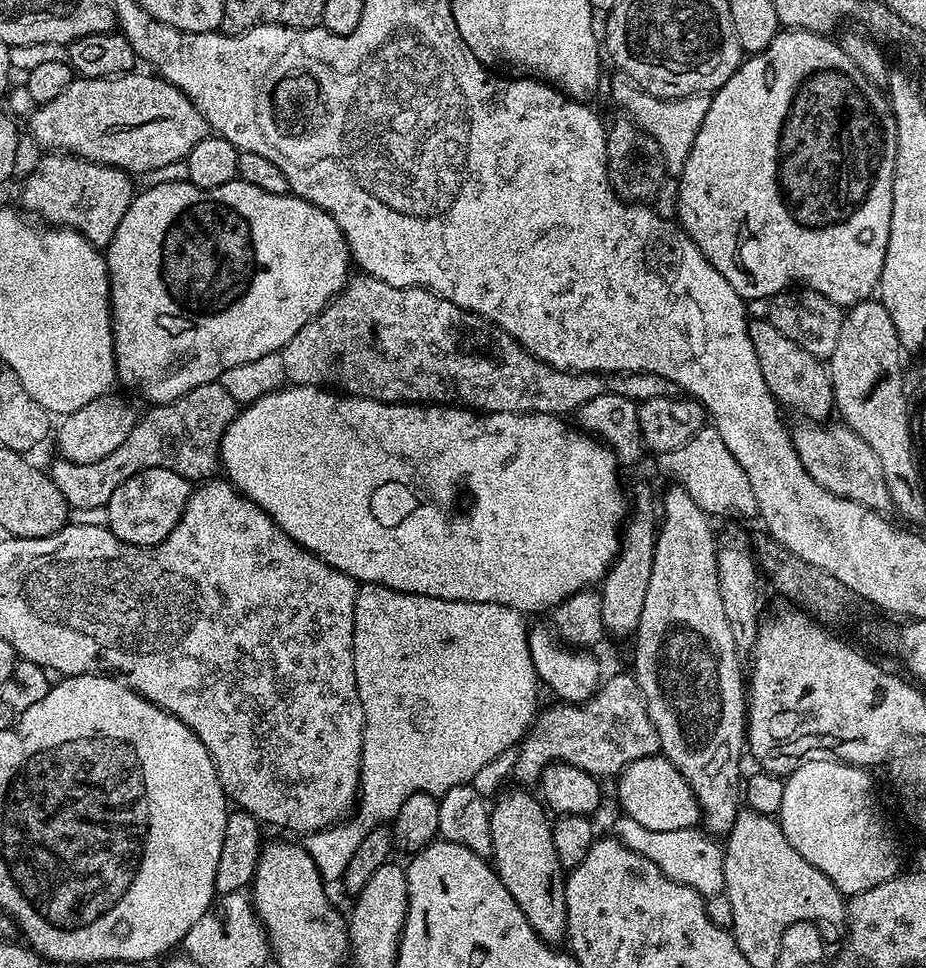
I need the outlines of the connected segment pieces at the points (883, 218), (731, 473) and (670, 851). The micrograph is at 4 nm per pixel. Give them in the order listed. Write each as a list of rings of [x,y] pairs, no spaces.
[[[794,28],[777,32],[774,42],[770,42],[770,46],[766,46],[766,50],[749,55],[741,63],[740,67],[736,69],[736,73],[721,88],[711,93],[711,97],[712,105],[710,106],[710,110],[706,110],[706,118],[702,118],[702,126],[694,138],[694,146],[690,146],[690,154],[686,158],[684,167],[679,169],[678,172],[678,176],[680,176],[680,189],[676,192],[677,214],[675,213],[675,215],[678,217],[678,223],[683,228],[684,233],[694,241],[698,246],[698,250],[702,250],[702,254],[710,262],[710,266],[714,266],[714,270],[718,270],[718,274],[722,274],[722,278],[726,278],[726,282],[730,282],[730,286],[734,286],[736,293],[746,302],[752,302],[752,300],[767,301],[769,298],[777,296],[779,292],[791,289],[793,286],[813,288],[815,292],[826,294],[826,298],[830,298],[835,304],[841,306],[861,304],[863,300],[869,299],[880,287],[882,262],[886,258],[886,242],[890,238],[890,210],[892,209],[892,187],[894,186],[896,127],[894,126],[894,118],[892,117],[892,105],[887,95],[877,85],[871,84],[862,74],[862,70],[858,70],[858,66],[854,62],[850,62],[850,54],[843,52],[835,39],[818,32],[804,32],[800,28]]]
[[[715,427],[701,428],[690,442],[672,452],[663,453],[664,468],[672,472],[672,480],[680,484],[698,502],[703,512],[709,517],[716,516],[752,516],[757,515],[754,490],[750,490],[750,478],[746,478],[746,470],[738,466],[734,454],[726,450],[726,442],[722,442],[719,431]]]
[[[618,817],[613,832],[627,848],[634,850],[654,862],[664,876],[680,885],[690,886],[695,892],[707,898],[723,893],[725,884],[725,864],[723,847],[716,844],[709,835],[700,834],[697,829],[654,831],[639,825],[633,819]]]

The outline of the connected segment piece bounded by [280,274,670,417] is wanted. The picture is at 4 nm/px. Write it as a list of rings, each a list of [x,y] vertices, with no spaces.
[[[356,274],[343,290],[280,352],[286,381],[292,384],[313,384],[315,388],[339,390],[350,396],[363,396],[383,404],[438,404],[459,406],[481,414],[515,412],[563,417],[564,412],[575,413],[590,398],[607,391],[627,400],[643,402],[669,395],[666,378],[649,372],[625,372],[605,377],[599,372],[563,372],[551,368],[528,351],[506,330],[492,324],[485,316],[467,312],[454,306],[427,288],[399,288],[390,286],[367,274]]]

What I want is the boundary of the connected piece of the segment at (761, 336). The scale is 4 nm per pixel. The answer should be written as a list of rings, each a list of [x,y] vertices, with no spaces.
[[[766,318],[753,319],[749,323],[748,333],[750,342],[754,342],[754,354],[758,354],[758,366],[762,366],[762,378],[766,378],[766,386],[770,386],[776,403],[781,406],[789,404],[805,421],[827,421],[831,417],[828,415],[833,415],[836,399],[832,389],[832,374],[825,361],[814,354],[806,354],[806,350],[790,342],[782,330],[774,330]]]

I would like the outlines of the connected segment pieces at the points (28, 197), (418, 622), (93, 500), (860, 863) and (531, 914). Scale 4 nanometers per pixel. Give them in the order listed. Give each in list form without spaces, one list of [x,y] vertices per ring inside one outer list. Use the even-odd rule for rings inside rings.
[[[53,151],[44,154],[25,178],[23,207],[33,217],[45,216],[49,225],[72,228],[82,233],[95,248],[104,250],[114,238],[114,230],[118,230],[118,222],[122,222],[132,201],[132,180],[133,177],[121,168]]]
[[[360,584],[356,589],[356,605],[354,606],[354,678],[358,698],[362,702],[364,711],[364,741],[362,742],[362,762],[360,763],[360,791],[354,809],[354,814],[332,825],[331,828],[323,828],[321,832],[313,832],[303,841],[302,847],[314,858],[314,866],[318,866],[320,877],[326,882],[339,881],[346,870],[346,862],[354,858],[354,850],[358,850],[362,838],[370,834],[377,826],[387,825],[395,821],[400,812],[402,802],[410,798],[415,792],[425,792],[434,797],[442,797],[446,790],[454,786],[473,783],[476,775],[487,764],[492,764],[503,752],[511,753],[524,739],[528,729],[532,727],[533,720],[538,715],[536,708],[536,686],[538,679],[534,662],[531,660],[530,642],[528,635],[530,624],[525,617],[512,608],[490,602],[458,602],[457,600],[443,600],[442,598],[430,598],[422,594],[410,594],[399,592],[393,588],[387,588],[381,584]]]
[[[218,382],[203,384],[190,390],[182,398],[168,404],[157,404],[139,417],[132,433],[114,450],[98,462],[76,464],[73,460],[56,458],[50,467],[55,486],[62,490],[69,509],[76,507],[102,507],[110,502],[110,494],[126,478],[147,468],[165,468],[182,474],[193,482],[203,481],[217,471],[220,464],[220,435],[228,429],[238,411],[238,403]]]
[[[822,759],[814,762],[806,762],[802,766],[798,766],[798,770],[789,772],[784,780],[782,806],[778,813],[778,823],[786,838],[790,842],[790,846],[794,846],[794,850],[798,850],[798,854],[802,854],[802,858],[806,858],[806,862],[810,862],[810,866],[818,866],[818,870],[822,870],[822,874],[826,874],[826,878],[830,878],[830,882],[834,882],[836,889],[844,893],[845,897],[851,898],[857,896],[859,892],[870,890],[874,886],[878,886],[882,882],[894,879],[901,871],[900,856],[892,849],[892,844],[888,840],[880,840],[884,836],[884,824],[880,821],[880,808],[876,805],[876,792],[872,789],[871,771],[865,770],[863,767],[855,764],[841,764],[839,760]]]
[[[516,790],[520,792],[504,792],[497,798],[496,804],[491,805],[490,811],[492,817],[490,818],[490,834],[492,835],[492,855],[490,857],[491,863],[496,869],[498,878],[502,882],[502,886],[506,886],[506,890],[510,890],[510,898],[514,898],[514,902],[518,902],[518,910],[522,910],[522,914],[526,914],[526,922],[530,922],[530,926],[539,936],[547,943],[553,946],[559,945],[568,935],[568,907],[566,906],[566,886],[564,885],[566,879],[566,869],[562,866],[562,862],[558,858],[558,850],[554,850],[554,834],[552,833],[553,821],[550,819],[549,813],[546,811],[545,805],[541,803],[535,795],[531,796],[531,791]]]

